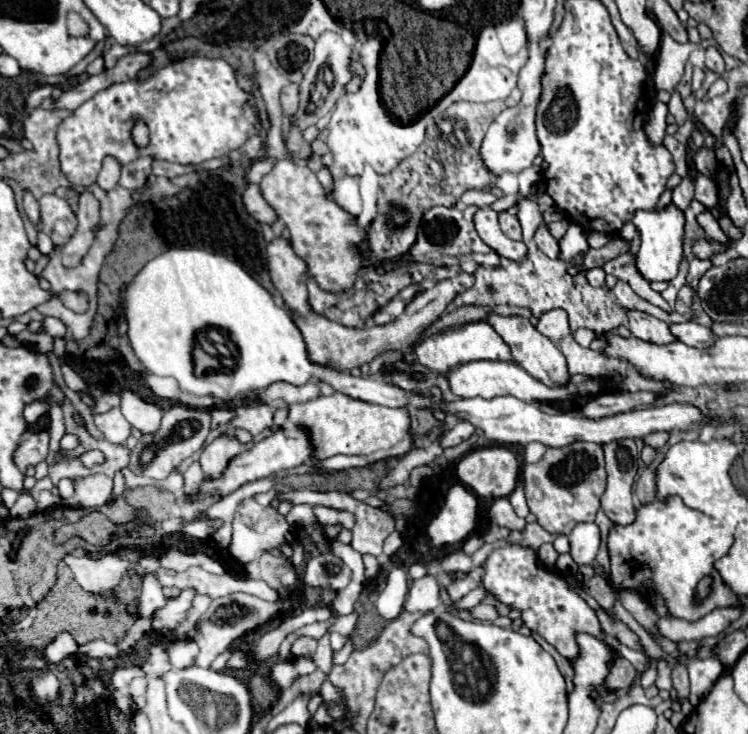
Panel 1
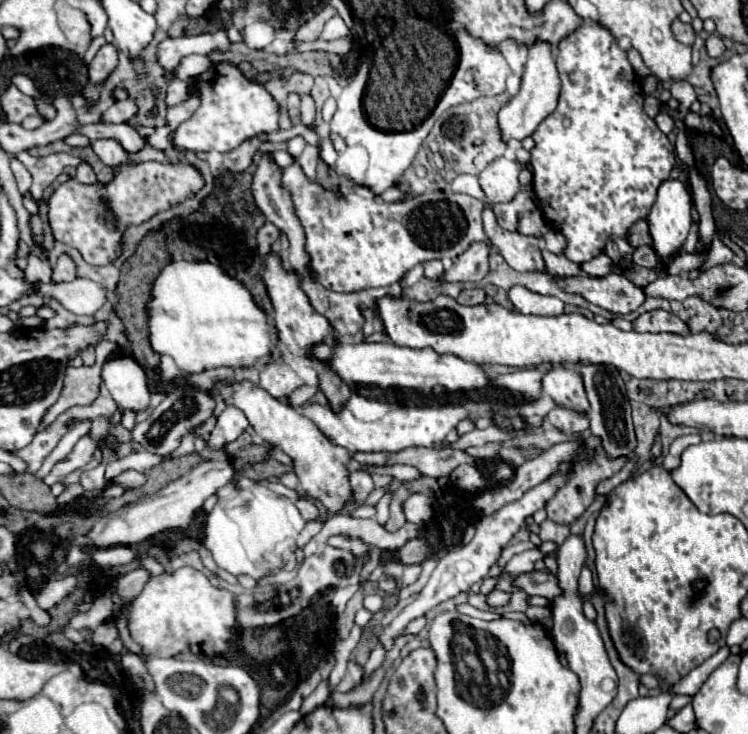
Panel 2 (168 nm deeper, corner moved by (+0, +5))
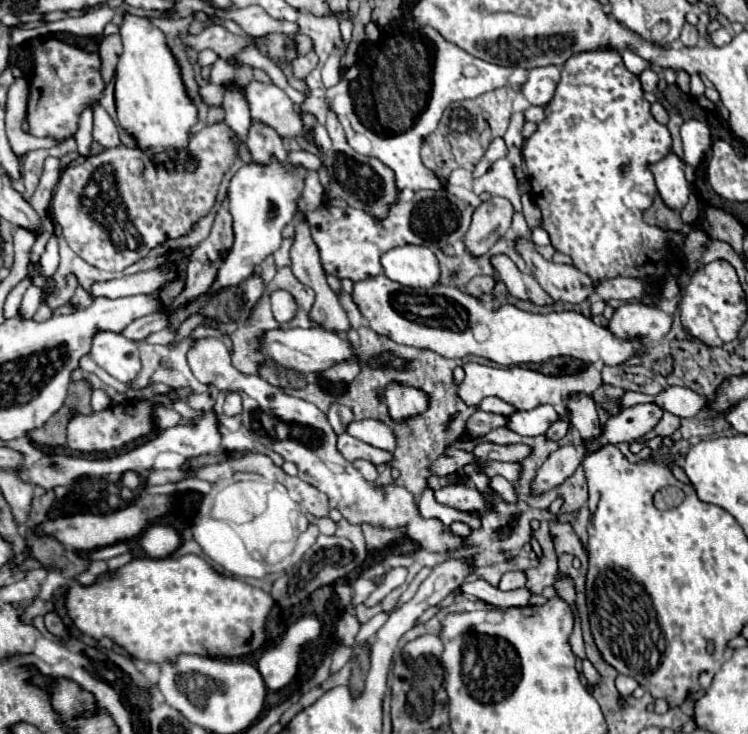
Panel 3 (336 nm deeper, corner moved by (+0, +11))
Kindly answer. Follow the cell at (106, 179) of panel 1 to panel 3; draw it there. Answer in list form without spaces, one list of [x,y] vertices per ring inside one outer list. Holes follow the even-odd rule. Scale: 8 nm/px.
[[[99,103],[93,105],[93,139],[105,149],[121,145],[115,121],[109,117],[109,113]]]

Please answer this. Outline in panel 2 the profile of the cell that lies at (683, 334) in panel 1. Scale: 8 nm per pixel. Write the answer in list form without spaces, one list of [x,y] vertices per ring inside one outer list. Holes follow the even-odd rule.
[[[663,309],[657,311],[649,311],[643,313],[637,321],[635,321],[635,329],[637,331],[651,331],[651,333],[677,333],[677,335],[687,335],[689,327],[685,321],[681,321],[677,315],[667,313]]]

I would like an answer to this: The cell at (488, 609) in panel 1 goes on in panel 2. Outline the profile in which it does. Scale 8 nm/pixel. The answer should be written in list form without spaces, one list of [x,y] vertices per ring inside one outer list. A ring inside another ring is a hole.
[[[493,589],[493,591],[487,595],[487,603],[489,603],[491,607],[503,607],[503,605],[507,605],[509,597],[511,597],[511,593],[505,593],[505,591],[499,591],[499,589]]]

